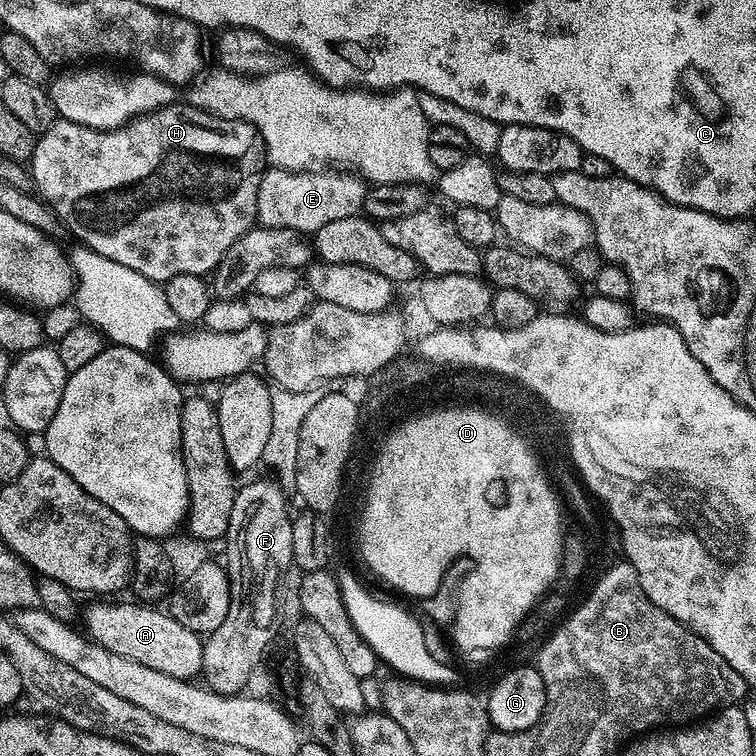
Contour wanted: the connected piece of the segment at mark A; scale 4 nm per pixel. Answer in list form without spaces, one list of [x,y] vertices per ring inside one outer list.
[[[139,602],[131,603],[92,604],[86,610],[84,608],[83,627],[92,641],[106,646],[106,650],[114,654],[122,654],[122,658],[134,658],[134,662],[142,662],[142,666],[150,666],[150,670],[162,670],[162,674],[183,680],[199,677],[204,640],[197,633],[186,630],[186,626],[182,626],[182,622],[175,620],[167,611]]]

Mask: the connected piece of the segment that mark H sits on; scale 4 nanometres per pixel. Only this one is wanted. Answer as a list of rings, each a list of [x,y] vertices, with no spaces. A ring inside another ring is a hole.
[[[173,102],[166,105],[165,108],[155,108],[153,112],[146,112],[135,119],[129,120],[127,124],[121,125],[120,128],[91,128],[90,126],[84,126],[78,122],[70,122],[69,120],[57,118],[45,132],[39,133],[36,141],[36,149],[32,151],[30,171],[32,173],[32,182],[35,191],[38,193],[40,199],[52,209],[52,213],[61,220],[65,229],[67,229],[69,233],[73,232],[73,234],[80,239],[77,241],[79,241],[83,247],[94,250],[98,254],[102,254],[102,258],[110,258],[114,262],[122,262],[122,266],[130,266],[130,270],[138,270],[138,274],[142,274],[142,278],[150,278],[157,282],[167,282],[167,280],[174,278],[178,274],[204,276],[205,274],[211,273],[220,265],[220,259],[226,254],[226,250],[230,250],[230,246],[234,246],[234,242],[238,242],[238,238],[242,238],[242,234],[246,234],[254,227],[257,223],[256,203],[258,202],[258,186],[262,182],[266,171],[266,153],[264,150],[264,139],[260,137],[260,131],[257,130],[253,124],[248,124],[245,120],[227,120],[221,116],[210,114],[201,108],[195,108],[194,105],[187,102]]]

